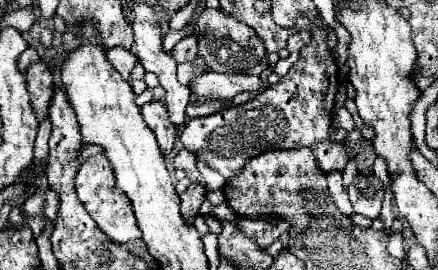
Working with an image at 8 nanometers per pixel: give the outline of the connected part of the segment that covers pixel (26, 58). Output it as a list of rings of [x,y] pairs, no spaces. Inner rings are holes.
[[[28,47],[22,55],[20,55],[20,63],[18,63],[18,67],[20,67],[20,71],[26,71],[26,67],[30,65],[30,63],[34,63],[34,61],[38,61],[40,57],[38,57],[38,51],[36,51],[36,47]]]

